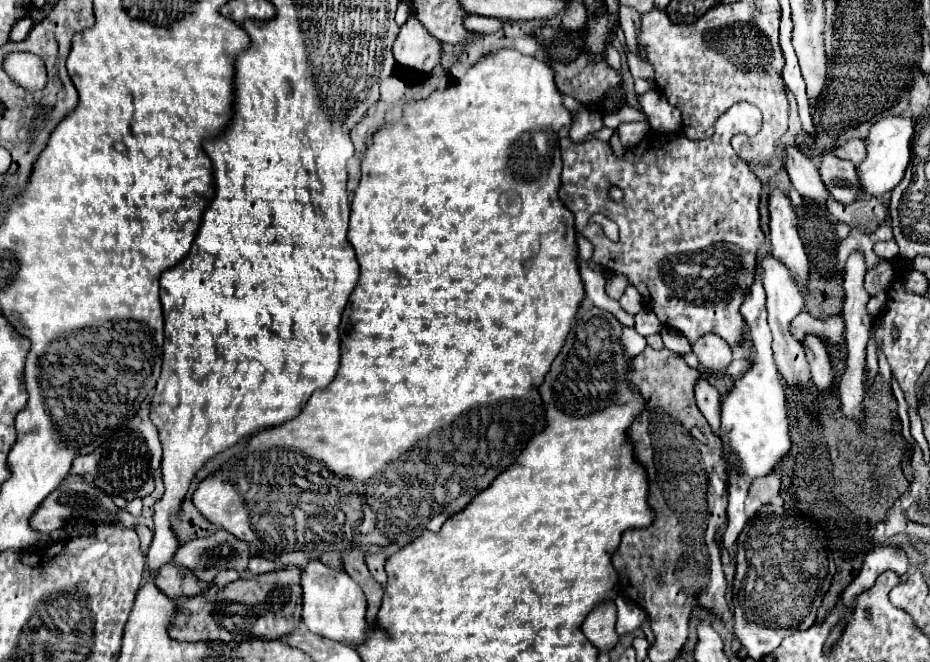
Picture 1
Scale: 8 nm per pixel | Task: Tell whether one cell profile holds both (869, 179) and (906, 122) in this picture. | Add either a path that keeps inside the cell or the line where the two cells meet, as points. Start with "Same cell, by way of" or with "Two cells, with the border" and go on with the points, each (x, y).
Same cell, by way of (892, 152)

